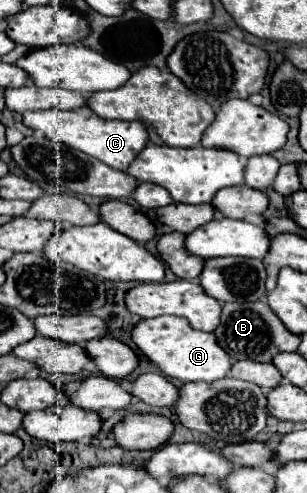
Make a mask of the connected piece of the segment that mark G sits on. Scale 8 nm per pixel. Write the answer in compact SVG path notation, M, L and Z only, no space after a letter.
M156 316L140 320L132 330L132 340L140 348L140 352L162 370L164 376L180 382L214 382L228 376L232 368L230 356L218 346L216 336L212 332L194 330L182 316Z

